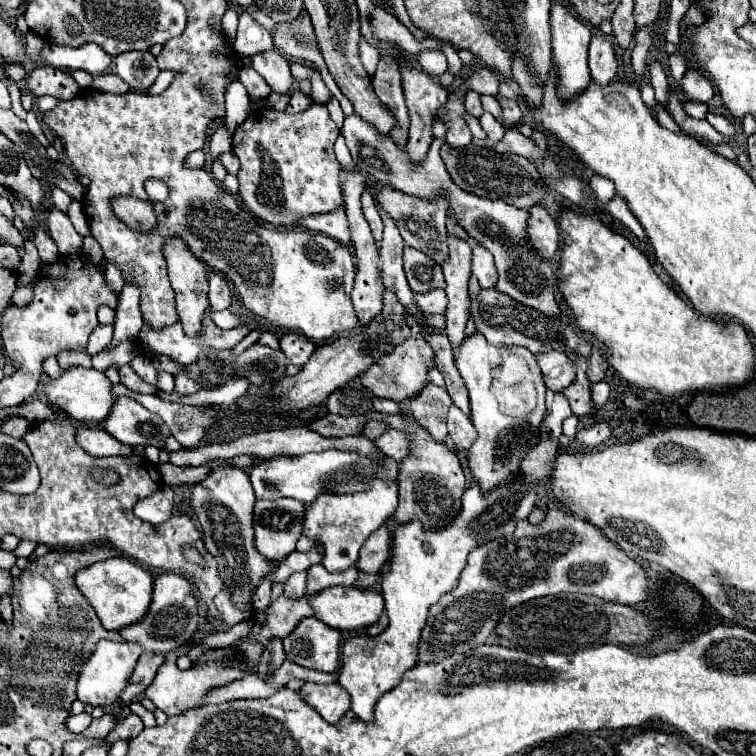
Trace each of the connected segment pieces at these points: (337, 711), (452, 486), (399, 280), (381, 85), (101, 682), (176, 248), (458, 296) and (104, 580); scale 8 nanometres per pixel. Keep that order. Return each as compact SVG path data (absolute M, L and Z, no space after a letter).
M306 682L300 688L302 698L328 722L338 722L350 710L350 694L340 684Z
M408 416L406 432L412 438L414 454L412 458L406 458L406 462L400 464L398 474L398 486L400 486L400 502L396 512L390 516L390 522L396 526L402 526L414 518L418 518L424 526L424 530L438 530L448 526L462 508L462 492L466 488L466 478L462 472L462 466L454 452L448 450L446 444L434 442L426 430L418 430L418 424L414 418Z
M388 182L374 184L374 204L378 208L382 222L384 222L384 238L380 242L380 252L378 252L380 254L380 276L382 276L384 288L392 290L404 306L410 306L410 310L414 310L414 314L418 314L420 310L418 310L418 306L414 306L412 290L410 290L406 276L404 276L404 270L402 270L404 240L398 232L396 222L390 218L390 214L378 202L378 194L382 188L392 188L392 184L388 184Z
M386 58L380 60L378 70L372 76L372 86L374 86L374 92L380 98L380 102L386 104L388 110L394 114L396 126L390 130L390 138L400 150L404 150L406 142L408 142L410 116L408 116L408 108L404 102L404 94L402 94L400 70L394 70L394 66L390 66L390 62L386 62Z
M100 640L96 650L86 660L86 664L82 666L82 672L78 676L78 684L76 684L78 700L84 704L92 704L92 706L108 706L114 700L118 700L118 694L120 694L122 686L126 686L126 678L130 678L130 674L132 674L142 652L144 650L134 646L134 644Z
M172 240L170 244L166 244L164 256L168 262L168 274L170 274L172 288L176 292L176 310L178 310L182 328L184 328L186 336L198 338L198 336L202 336L202 320L204 320L204 312L208 308L208 272L206 272L206 266L200 258L196 258L188 250L188 246L182 240Z
M448 236L450 256L442 264L444 278L446 278L446 336L450 338L452 346L458 348L464 338L464 328L468 320L468 278L470 278L470 260L472 250L470 244L458 236Z
M110 558L104 562L96 562L88 568L78 570L74 580L78 590L86 596L90 606L96 610L106 630L118 630L126 624L138 622L138 618L142 618L142 614L146 614L150 606L152 574L128 558Z

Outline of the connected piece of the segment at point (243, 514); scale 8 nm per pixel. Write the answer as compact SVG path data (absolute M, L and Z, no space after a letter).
M224 464L210 470L202 484L194 484L190 494L190 506L202 526L206 550L218 560L218 568L224 586L232 590L232 598L242 608L250 604L250 590L270 572L270 562L254 550L254 530L250 526L254 508L254 490L244 470Z

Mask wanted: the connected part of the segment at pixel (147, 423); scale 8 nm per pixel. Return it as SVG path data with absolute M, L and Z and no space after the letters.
M128 396L114 398L110 414L102 422L102 426L108 434L128 446L154 444L162 448L166 438L170 436L170 430L162 422L162 418L150 414L142 404Z

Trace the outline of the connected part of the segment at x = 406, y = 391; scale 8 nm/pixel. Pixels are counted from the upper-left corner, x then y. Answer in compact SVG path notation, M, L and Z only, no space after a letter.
M410 338L402 342L402 346L396 346L392 354L386 354L386 358L374 362L374 366L370 366L370 370L360 376L360 382L368 390L372 390L374 396L378 398L404 402L418 396L424 390L428 382L428 368L432 366L434 366L434 350L430 348L430 344L424 338Z

